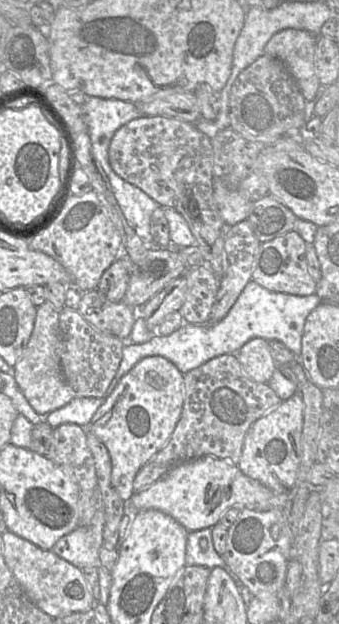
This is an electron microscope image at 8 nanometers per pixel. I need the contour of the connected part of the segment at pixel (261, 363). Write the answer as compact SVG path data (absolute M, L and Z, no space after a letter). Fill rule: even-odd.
M261 337L246 342L237 352L237 357L248 377L258 383L268 383L278 368L271 354L270 342Z

